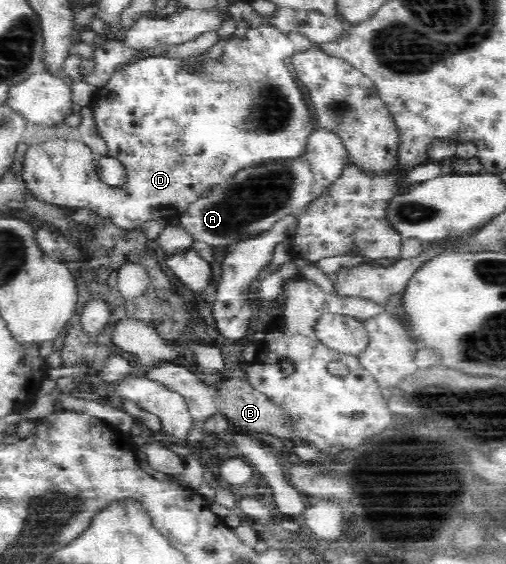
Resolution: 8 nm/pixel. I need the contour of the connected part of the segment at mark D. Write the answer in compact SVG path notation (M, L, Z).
M271 27L265 29L254 29L248 31L247 40L233 40L226 42L224 54L219 60L208 60L205 66L199 70L199 74L191 74L183 69L181 58L169 59L165 56L148 56L141 58L135 64L127 64L114 72L111 78L97 89L93 97L91 106L93 107L93 119L100 137L106 142L108 157L118 160L126 169L127 177L125 186L113 188L105 186L99 178L96 166L96 157L79 140L53 140L51 142L28 147L24 155L23 174L25 181L28 182L29 189L33 191L33 196L43 202L53 203L57 206L71 207L74 210L88 206L95 210L99 216L111 218L115 224L122 228L129 229L140 227L145 222L152 220L165 219L167 221L177 218L196 198L203 196L213 185L226 181L241 169L260 167L267 164L283 164L284 162L299 161L308 152L309 138L315 132L315 122L311 116L311 108L305 100L303 90L299 88L299 82L293 78L291 70L287 68L287 60L295 53L303 52L312 45L305 37L300 34L283 34Z

